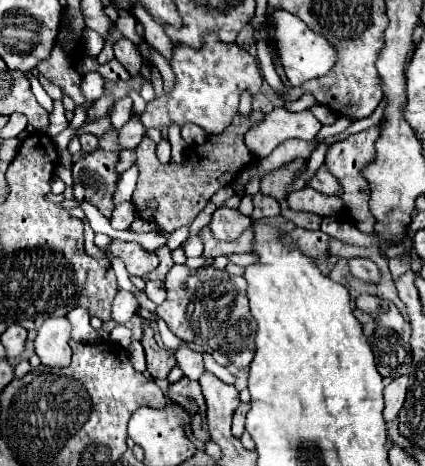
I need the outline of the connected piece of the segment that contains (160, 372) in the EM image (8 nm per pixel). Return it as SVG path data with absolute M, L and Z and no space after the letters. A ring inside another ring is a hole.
M143 322L143 338L141 338L141 346L145 350L145 358L147 358L147 370L149 374L157 380L157 378L167 378L167 374L173 370L175 356L169 350L163 350L155 344L153 338L153 328L149 322Z

